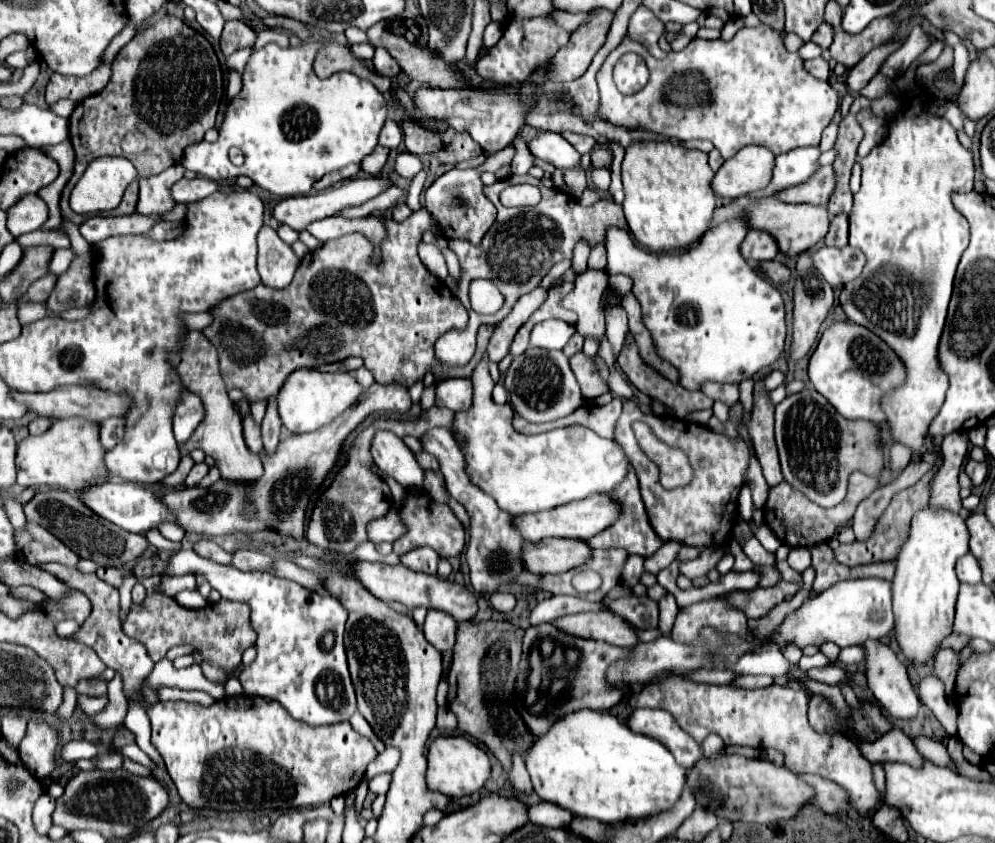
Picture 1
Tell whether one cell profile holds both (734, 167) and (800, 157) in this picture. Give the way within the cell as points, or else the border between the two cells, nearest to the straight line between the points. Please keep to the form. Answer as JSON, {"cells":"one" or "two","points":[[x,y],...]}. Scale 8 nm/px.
{"cells":"two","points":[[750,196],[752,193],[758,192],[760,189],[765,189],[768,186],[768,183],[772,180],[772,169],[774,169],[775,167],[776,157]]}

